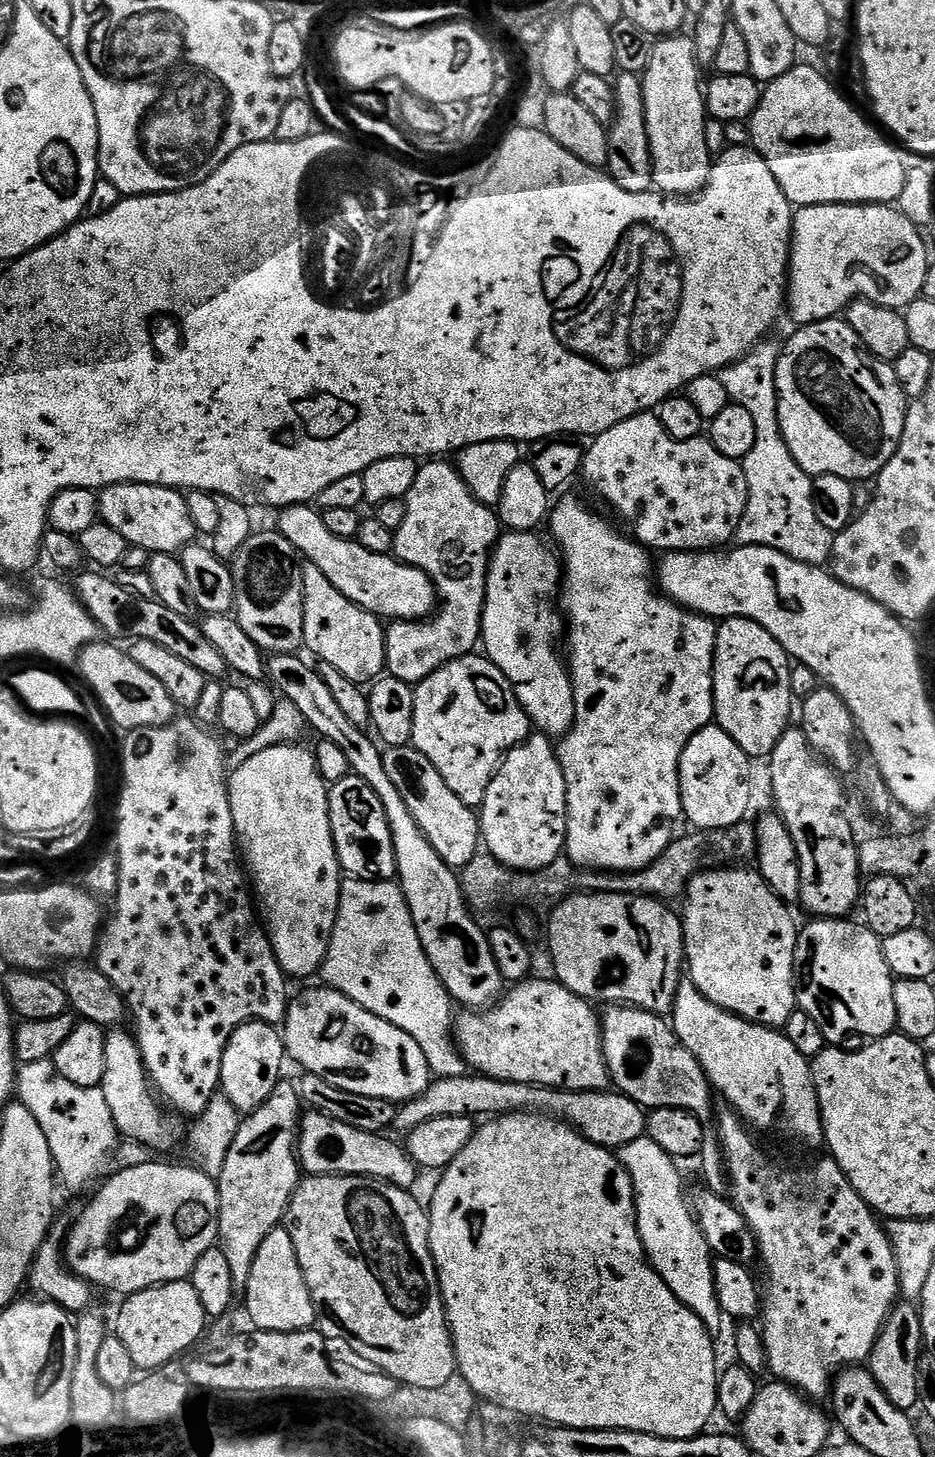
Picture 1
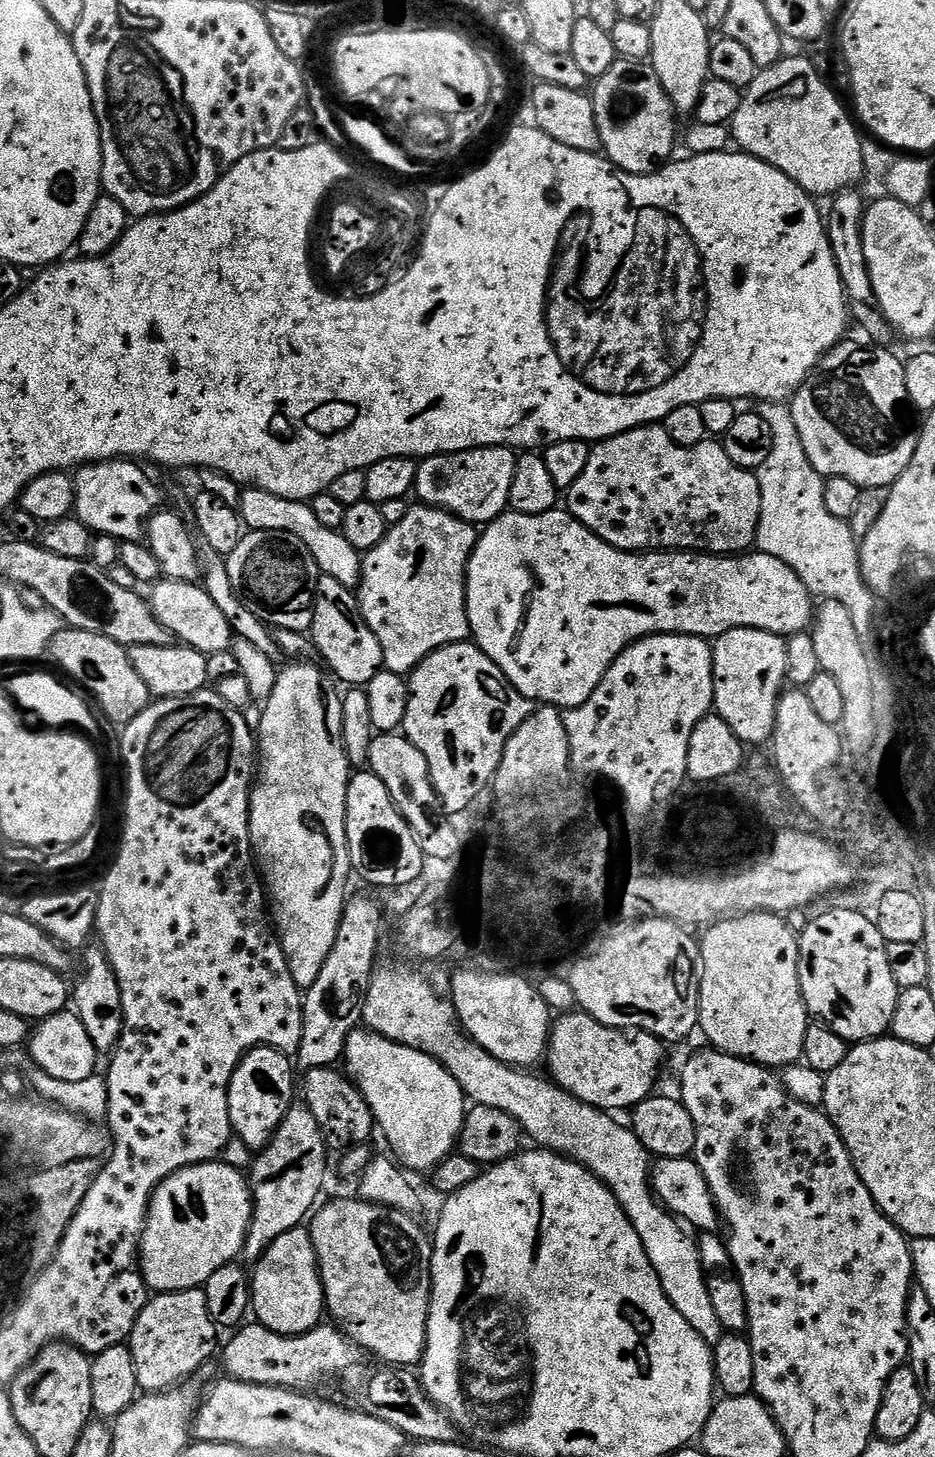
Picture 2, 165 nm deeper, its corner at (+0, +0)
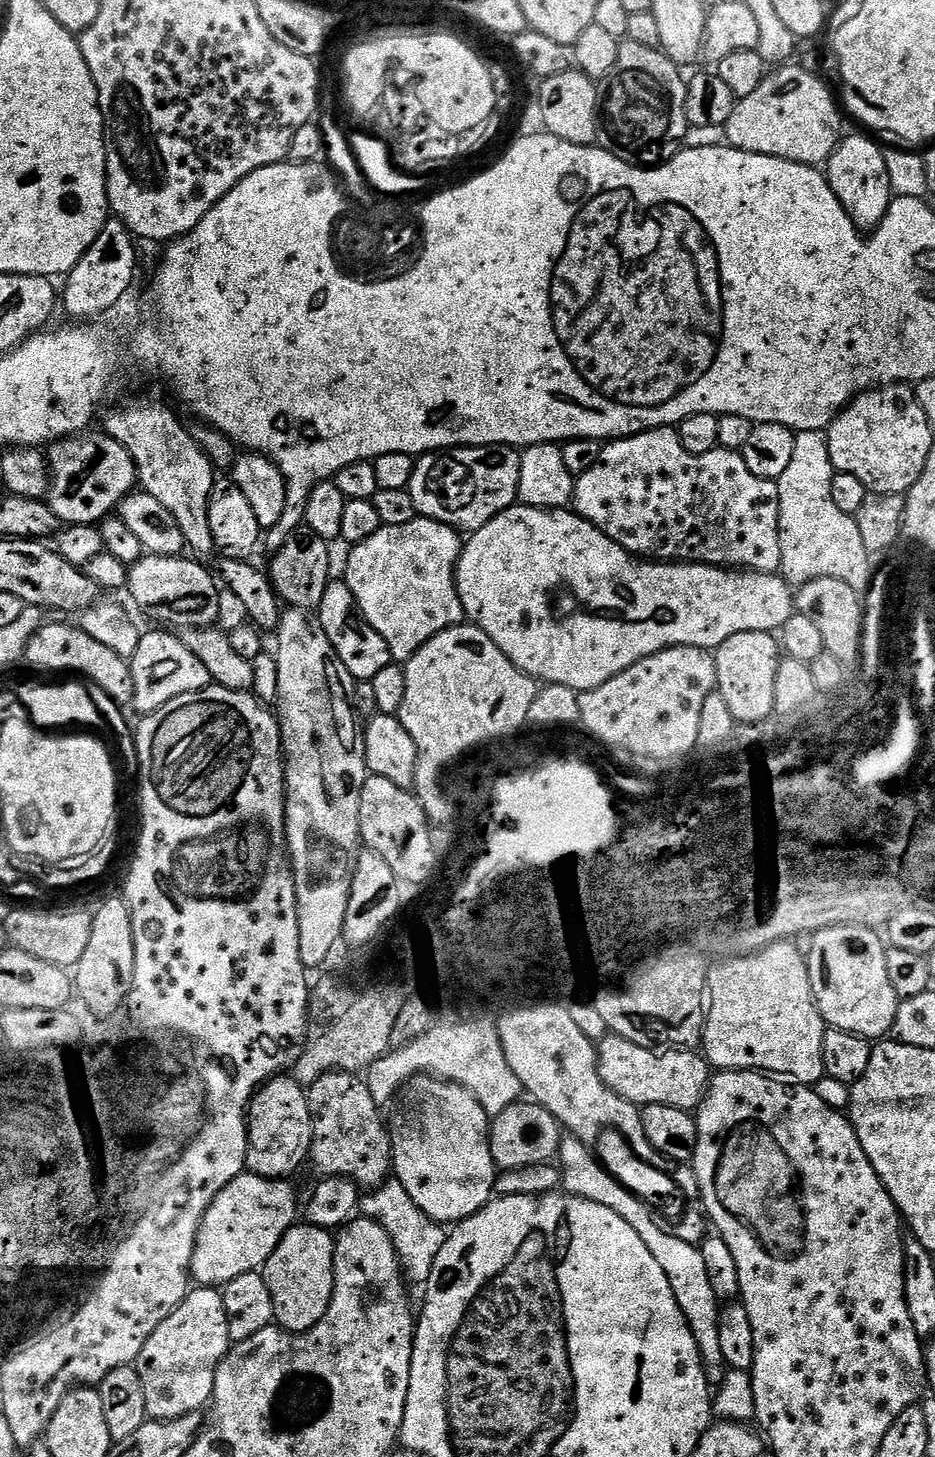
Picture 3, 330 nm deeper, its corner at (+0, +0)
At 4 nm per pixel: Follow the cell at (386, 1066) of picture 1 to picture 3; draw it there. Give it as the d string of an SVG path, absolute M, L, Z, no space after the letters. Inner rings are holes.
M421 1074L408 1080L406 1088L416 1095L418 1103L428 1104L428 1108L418 1109L416 1116L420 1120L410 1121L408 1128L401 1130L400 1136L392 1136L392 1166L395 1179L400 1180L406 1188L406 1193L410 1194L430 1219L443 1226L455 1226L485 1208L494 1196L498 1169L492 1157L490 1117L476 1101L475 1094L462 1085Z

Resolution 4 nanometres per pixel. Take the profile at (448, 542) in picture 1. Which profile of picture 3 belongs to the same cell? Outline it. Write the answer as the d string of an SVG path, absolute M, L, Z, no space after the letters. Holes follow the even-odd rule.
M427 518L411 520L406 526L382 526L370 534L366 542L351 545L348 569L342 573L342 579L350 586L366 622L370 622L382 642L386 642L393 661L408 661L430 642L430 638L455 624L465 623L464 607L456 589L456 564L460 560L461 547L462 536L457 529Z

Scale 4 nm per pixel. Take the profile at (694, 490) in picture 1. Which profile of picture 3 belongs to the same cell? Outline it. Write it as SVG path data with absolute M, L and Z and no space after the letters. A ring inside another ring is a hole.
M675 427L652 428L649 432L640 432L636 436L625 436L605 443L600 449L598 462L586 470L576 480L574 511L586 522L590 522L602 534L609 536L618 546L622 546L637 558L651 558L656 562L687 562L689 564L714 564L733 570L749 572L780 572L782 562L782 542L778 530L778 486L776 481L758 478L758 474L750 474L746 462L739 452L731 452L728 448L718 447L710 450L710 454L690 454L690 450L682 450L682 442L678 442Z

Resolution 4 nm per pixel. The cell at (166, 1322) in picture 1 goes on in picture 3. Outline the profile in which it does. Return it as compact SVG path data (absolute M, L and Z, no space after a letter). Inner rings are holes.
M212 1286L193 1287L188 1297L174 1310L174 1314L170 1314L170 1318L166 1318L166 1322L162 1322L162 1326L158 1326L150 1338L146 1338L146 1346L142 1346L142 1354L138 1354L136 1359L134 1367L141 1379L147 1415L154 1420L173 1420L191 1412L200 1412L203 1404L205 1407L212 1399L216 1371L229 1347L223 1291Z

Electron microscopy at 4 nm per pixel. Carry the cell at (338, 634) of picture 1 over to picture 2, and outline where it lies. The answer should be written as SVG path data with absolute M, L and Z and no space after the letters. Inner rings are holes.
M321 575L318 582L310 639L316 646L319 659L325 660L323 663L341 685L344 683L344 686L366 686L372 681L374 674L382 670L384 662L382 646L378 646L374 630L366 626L357 593L351 588L342 586L342 582L338 582L335 578Z

